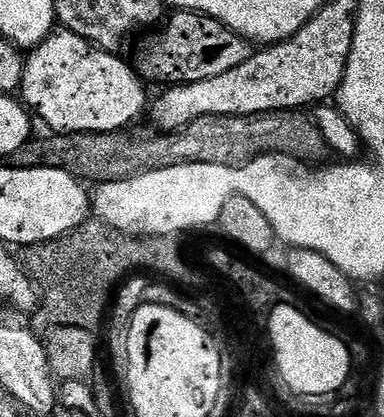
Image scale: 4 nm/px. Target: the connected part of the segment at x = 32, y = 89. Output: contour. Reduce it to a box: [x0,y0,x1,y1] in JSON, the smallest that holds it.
[18,28,150,134]

